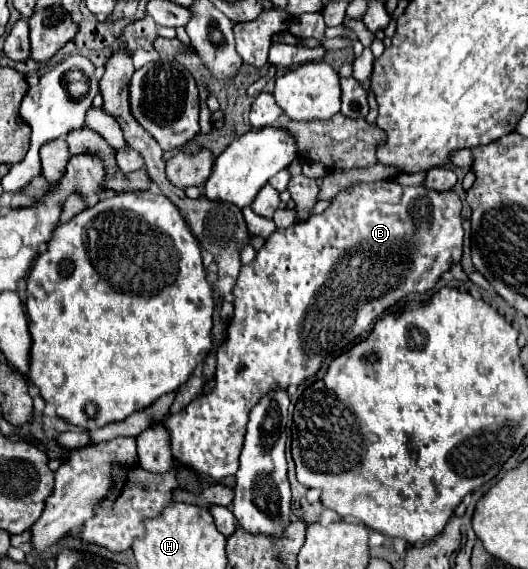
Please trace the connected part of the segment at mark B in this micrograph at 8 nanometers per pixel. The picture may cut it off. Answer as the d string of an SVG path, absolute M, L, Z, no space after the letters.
M381 180L381 182L371 182L371 184L355 184L355 186L347 188L347 190L341 190L333 198L331 206L323 214L315 214L307 222L295 222L289 228L277 228L265 240L265 244L257 252L255 260L241 266L241 272L239 272L237 282L233 286L235 312L233 312L233 318L229 320L229 326L227 326L227 338L223 342L223 346L217 350L217 362L219 362L219 372L215 372L215 378L219 374L217 386L213 388L211 394L191 400L181 412L171 414L165 420L165 424L167 424L169 432L171 432L173 456L181 464L185 464L185 466L189 466L189 468L193 468L197 472L209 474L209 476L213 476L217 480L223 480L225 476L235 474L237 468L239 468L239 454L241 454L241 448L243 448L247 418L249 418L251 408L261 400L261 396L265 396L267 392L273 392L273 390L287 390L287 388L293 390L303 380L313 378L327 358L335 358L341 352L345 352L355 342L355 338L361 336L363 332L367 332L371 328L373 320L377 320L377 316L381 316L387 308L395 306L399 300L403 300L411 292L423 294L423 292L431 290L435 286L435 282L441 278L441 274L447 272L453 264L457 264L461 260L461 254L463 254L463 226L461 226L459 212L461 212L461 200L459 200L459 196L455 192L435 192L435 190L429 190L425 186L417 186L417 188L415 186L399 186L395 182Z

